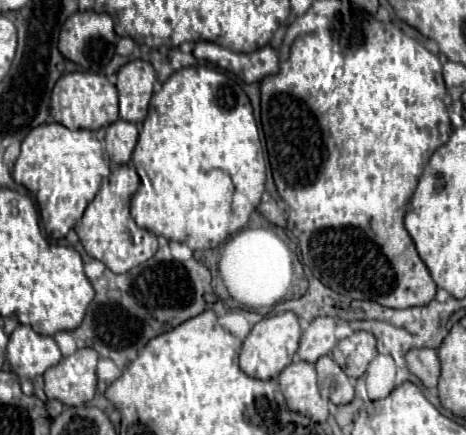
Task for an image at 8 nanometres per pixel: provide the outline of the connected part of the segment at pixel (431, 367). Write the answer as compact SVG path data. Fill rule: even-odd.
M414 348L406 354L406 364L412 374L420 378L426 388L436 388L440 378L438 354L432 348Z

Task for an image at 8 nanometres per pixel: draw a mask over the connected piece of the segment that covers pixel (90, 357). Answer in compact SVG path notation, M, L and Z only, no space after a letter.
M80 348L62 358L54 368L44 372L44 392L48 400L60 400L66 406L80 406L94 398L96 392L96 362L94 348Z

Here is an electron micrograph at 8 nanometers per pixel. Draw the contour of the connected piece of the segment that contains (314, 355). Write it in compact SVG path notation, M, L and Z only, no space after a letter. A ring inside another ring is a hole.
M316 318L316 320L312 320L312 322L308 324L308 328L304 330L304 334L302 334L300 346L298 346L296 354L294 354L295 357L297 356L300 360L304 360L304 362L314 364L314 368L316 368L316 360L318 360L320 356L330 354L332 348L338 344L338 338L336 338L334 330L336 330L336 320L334 320L334 318Z

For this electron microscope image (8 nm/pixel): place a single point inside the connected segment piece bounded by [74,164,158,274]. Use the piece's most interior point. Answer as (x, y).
(107, 232)

